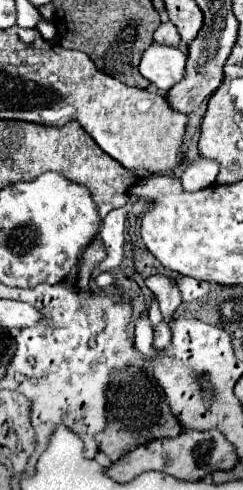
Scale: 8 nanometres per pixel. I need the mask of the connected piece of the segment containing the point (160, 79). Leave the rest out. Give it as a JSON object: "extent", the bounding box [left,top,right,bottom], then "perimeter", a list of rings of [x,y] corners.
{"extent":[140,44,186,96],"perimeter":[[[152,44],[140,60],[140,74],[158,86],[158,92],[166,96],[166,92],[182,80],[184,76],[186,56],[172,46]]]}

